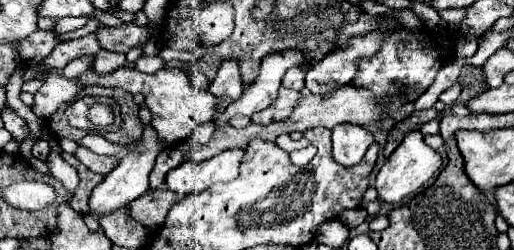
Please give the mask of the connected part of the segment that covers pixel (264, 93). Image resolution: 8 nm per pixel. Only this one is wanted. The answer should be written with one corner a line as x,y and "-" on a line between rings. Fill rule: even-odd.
292,50
292,52
272,52
272,54
268,54
262,60
260,74
252,82
252,86
248,86
242,92
242,96
226,108
226,112
216,120
216,126
220,128
220,126
228,124
230,116
236,116
236,114
252,116
254,112
268,108
274,102
274,98
278,96
278,88
280,88
280,80
284,76
284,72
288,68
302,66
302,64
306,64
304,52

